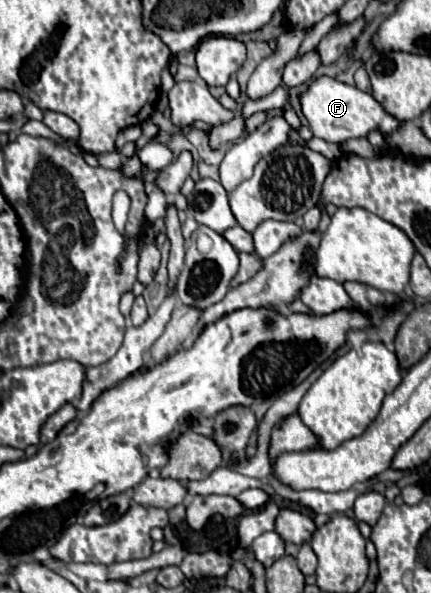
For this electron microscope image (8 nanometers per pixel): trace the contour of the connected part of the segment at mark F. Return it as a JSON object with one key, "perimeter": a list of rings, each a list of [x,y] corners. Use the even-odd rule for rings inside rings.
{"perimeter":[[[320,77],[308,85],[308,89],[300,95],[302,99],[302,113],[310,121],[310,129],[316,137],[326,139],[330,143],[346,143],[348,139],[362,139],[372,131],[386,135],[396,133],[404,121],[398,121],[394,115],[386,113],[382,105],[370,95],[346,83],[340,83],[330,77]]]}

